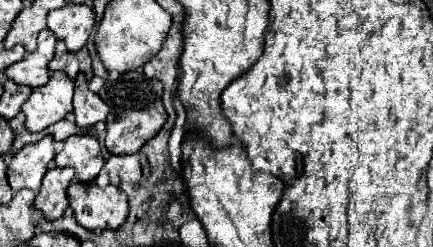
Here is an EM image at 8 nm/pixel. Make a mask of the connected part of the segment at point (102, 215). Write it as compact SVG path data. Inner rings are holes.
M72 182L68 200L76 222L86 230L118 228L128 216L128 198L116 186L100 188L94 182Z

